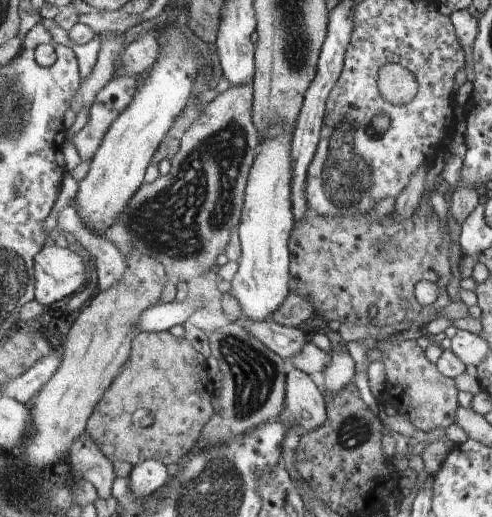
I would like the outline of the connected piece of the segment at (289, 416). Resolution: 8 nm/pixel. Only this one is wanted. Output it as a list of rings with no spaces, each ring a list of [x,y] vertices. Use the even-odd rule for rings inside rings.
[[[292,368],[287,373],[285,394],[285,406],[279,418],[289,429],[296,427],[297,434],[302,436],[326,423],[324,392],[316,387],[309,374]]]

